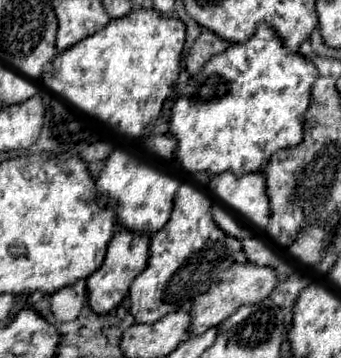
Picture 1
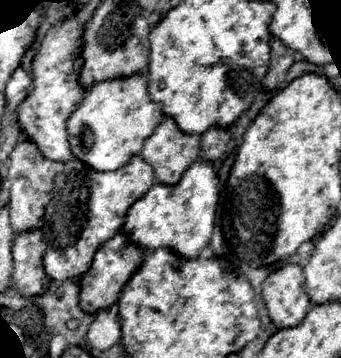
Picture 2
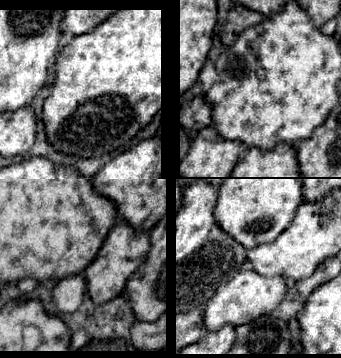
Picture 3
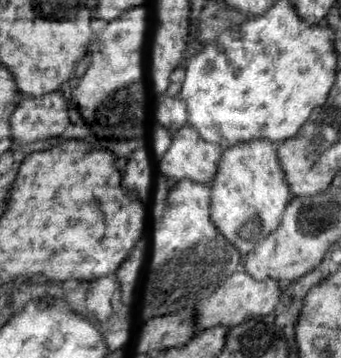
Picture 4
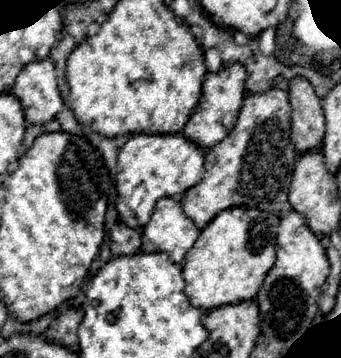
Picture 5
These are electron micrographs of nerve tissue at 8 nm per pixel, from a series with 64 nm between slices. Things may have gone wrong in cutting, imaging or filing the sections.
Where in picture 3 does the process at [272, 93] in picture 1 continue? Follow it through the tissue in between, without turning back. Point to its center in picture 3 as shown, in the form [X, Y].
[279, 82]

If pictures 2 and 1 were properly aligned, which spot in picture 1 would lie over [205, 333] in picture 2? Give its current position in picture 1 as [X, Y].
[25, 207]

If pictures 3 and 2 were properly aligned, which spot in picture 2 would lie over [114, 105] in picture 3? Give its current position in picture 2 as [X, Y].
[265, 182]

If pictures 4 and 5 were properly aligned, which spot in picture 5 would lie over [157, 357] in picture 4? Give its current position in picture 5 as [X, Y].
[325, 94]

